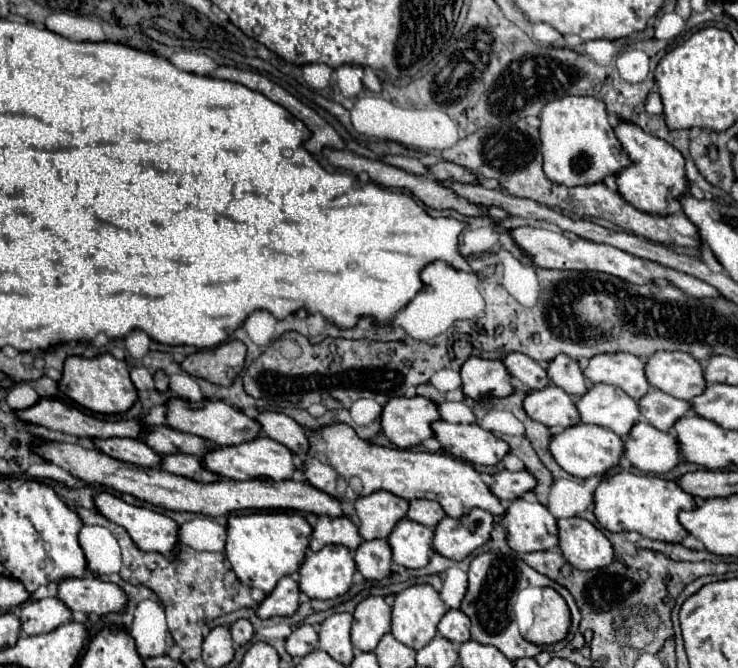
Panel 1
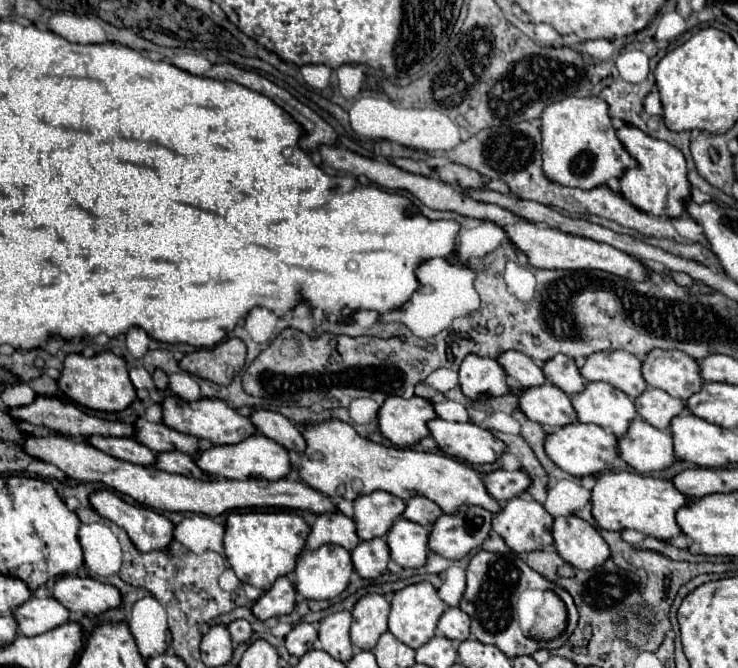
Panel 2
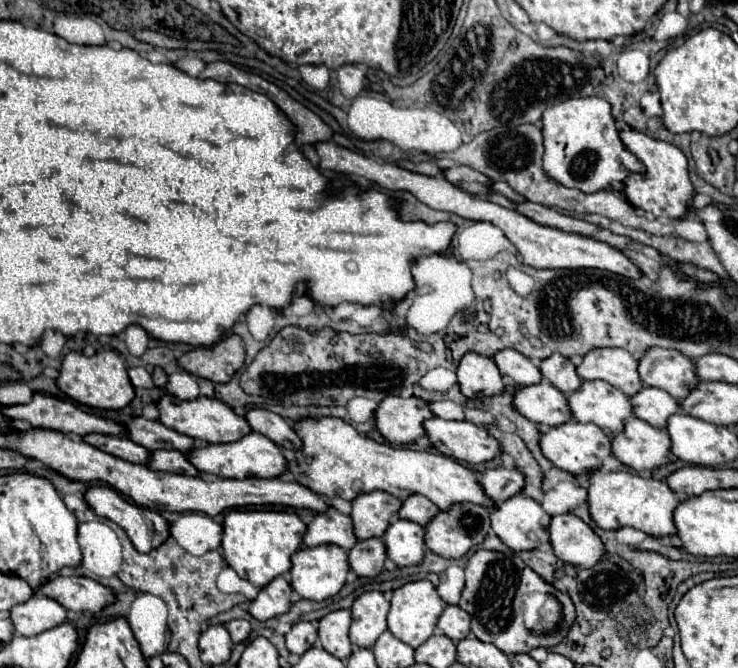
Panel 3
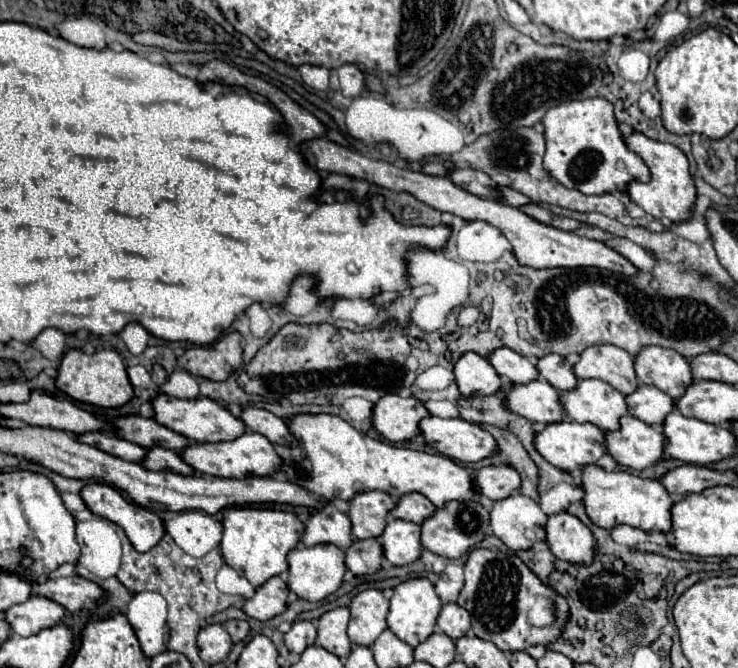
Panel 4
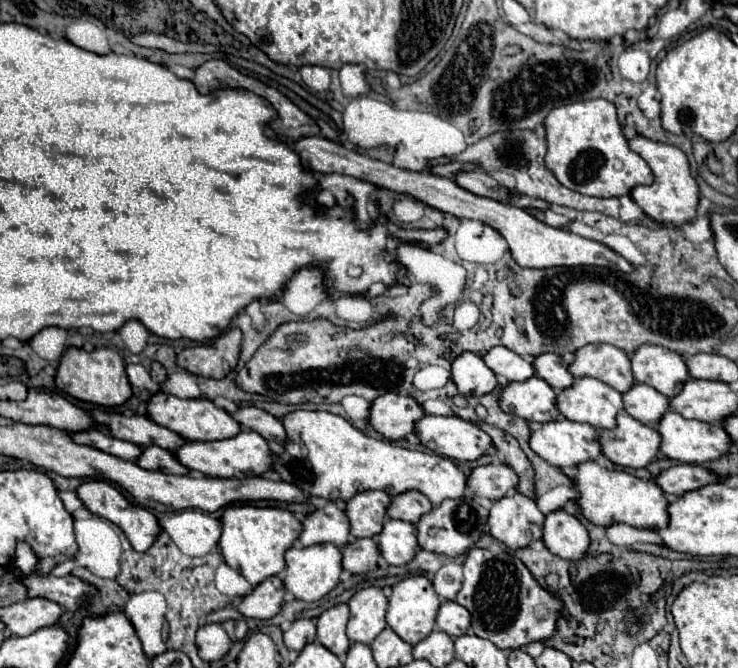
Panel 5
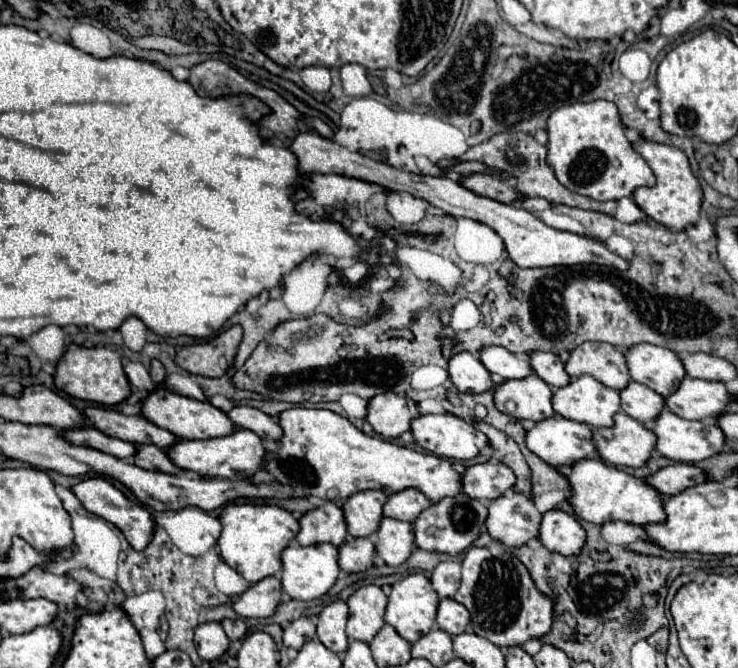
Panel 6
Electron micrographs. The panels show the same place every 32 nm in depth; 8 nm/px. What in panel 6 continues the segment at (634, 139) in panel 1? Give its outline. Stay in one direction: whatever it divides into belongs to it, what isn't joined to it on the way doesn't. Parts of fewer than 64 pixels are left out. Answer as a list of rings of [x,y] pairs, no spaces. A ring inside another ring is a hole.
[[[638,140],[632,142],[634,150],[648,162],[656,176],[656,184],[652,188],[636,188],[632,198],[636,204],[648,214],[648,218],[664,224],[672,232],[682,232],[686,226],[696,224],[700,218],[700,204],[702,204],[702,188],[698,180],[694,178],[688,158],[680,148],[656,144],[650,140]]]

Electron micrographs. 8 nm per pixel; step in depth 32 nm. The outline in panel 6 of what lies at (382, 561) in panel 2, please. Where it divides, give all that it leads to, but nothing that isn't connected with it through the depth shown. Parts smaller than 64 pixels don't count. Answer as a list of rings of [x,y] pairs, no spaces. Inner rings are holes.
[[[352,538],[340,548],[340,568],[344,572],[364,572],[374,566],[376,548],[370,538]]]

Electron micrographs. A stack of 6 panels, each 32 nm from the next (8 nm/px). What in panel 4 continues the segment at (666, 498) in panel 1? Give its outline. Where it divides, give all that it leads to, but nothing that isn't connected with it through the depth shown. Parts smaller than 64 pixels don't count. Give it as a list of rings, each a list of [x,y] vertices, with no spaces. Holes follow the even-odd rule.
[[[586,466],[582,468],[582,482],[584,482],[584,504],[586,514],[590,520],[600,528],[614,528],[620,524],[628,524],[640,528],[644,532],[670,532],[672,528],[672,496],[658,480],[644,480],[630,472],[606,472],[600,466]]]

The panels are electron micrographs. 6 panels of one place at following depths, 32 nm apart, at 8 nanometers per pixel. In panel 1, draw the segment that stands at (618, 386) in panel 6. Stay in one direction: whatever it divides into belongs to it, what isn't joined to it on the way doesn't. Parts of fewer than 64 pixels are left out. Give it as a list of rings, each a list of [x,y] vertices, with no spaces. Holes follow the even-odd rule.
[[[600,354],[594,356],[584,370],[586,378],[594,384],[610,384],[622,388],[634,400],[640,400],[648,390],[648,378],[644,376],[646,360],[632,354]]]

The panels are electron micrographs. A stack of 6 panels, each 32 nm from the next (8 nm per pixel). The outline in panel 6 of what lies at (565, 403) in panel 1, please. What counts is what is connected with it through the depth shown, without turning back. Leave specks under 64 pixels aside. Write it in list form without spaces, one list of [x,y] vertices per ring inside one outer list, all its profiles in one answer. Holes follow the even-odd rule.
[[[536,374],[524,380],[506,380],[496,388],[494,402],[502,412],[508,412],[508,402],[512,402],[514,418],[540,422],[556,416],[552,408],[552,388]]]

